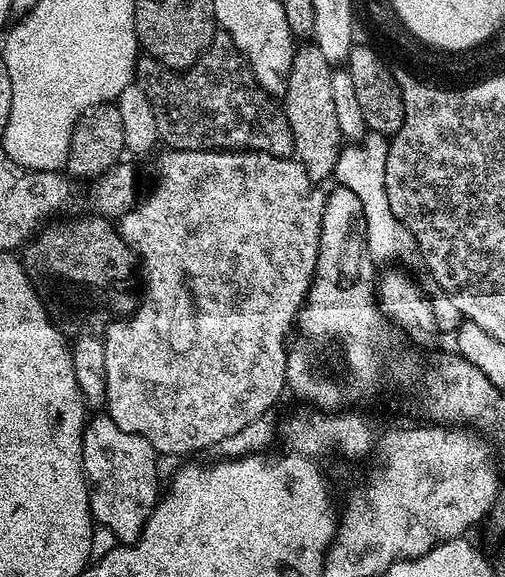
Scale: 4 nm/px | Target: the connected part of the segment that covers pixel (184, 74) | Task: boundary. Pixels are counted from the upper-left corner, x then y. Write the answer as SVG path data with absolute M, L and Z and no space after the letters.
M226 34L215 35L208 48L200 55L199 61L179 73L166 70L154 57L141 54L136 61L134 81L140 86L142 93L146 93L154 108L160 143L165 148L174 151L261 151L283 159L293 158L296 154L294 134L283 106L260 88L254 73L248 68L248 62Z

